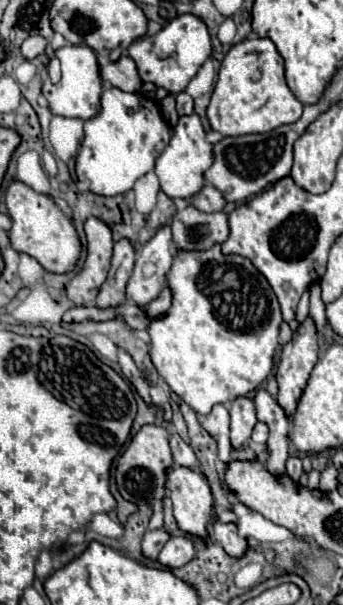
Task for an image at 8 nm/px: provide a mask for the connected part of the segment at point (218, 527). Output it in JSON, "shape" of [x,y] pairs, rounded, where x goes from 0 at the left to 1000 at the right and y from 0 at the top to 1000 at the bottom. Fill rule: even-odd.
{"shape":[[[627,863],[621,869],[621,889],[685,922],[708,919],[708,912],[720,909],[720,893],[703,889],[691,883],[691,869],[679,863],[650,866],[650,863]]]}

